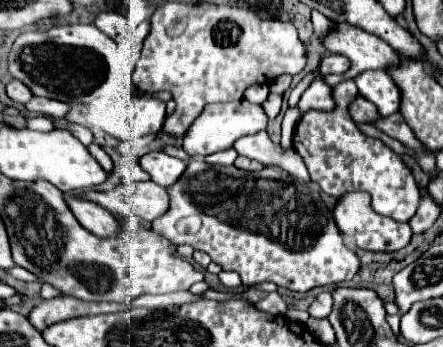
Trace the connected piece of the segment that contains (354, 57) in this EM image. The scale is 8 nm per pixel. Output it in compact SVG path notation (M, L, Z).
M338 24L338 30L330 34L322 44L328 52L342 54L352 62L346 74L324 76L324 82L328 86L336 86L342 78L356 78L366 70L390 70L400 66L400 56L386 42L350 24Z

